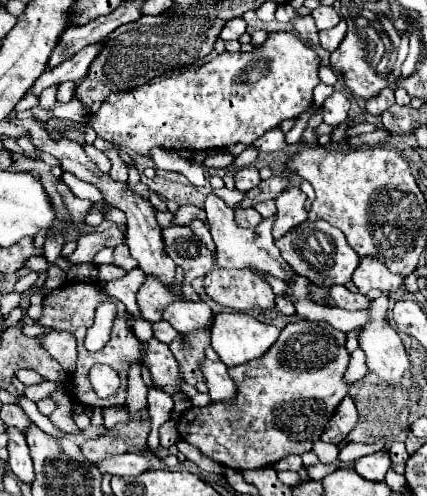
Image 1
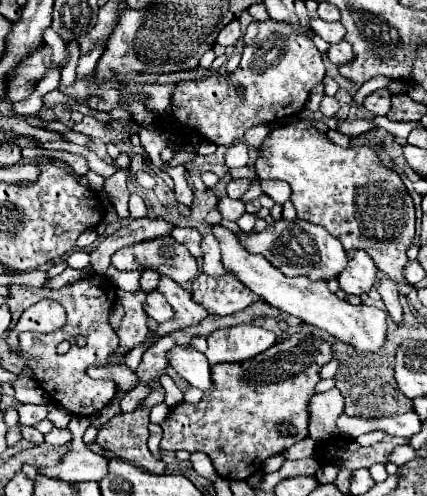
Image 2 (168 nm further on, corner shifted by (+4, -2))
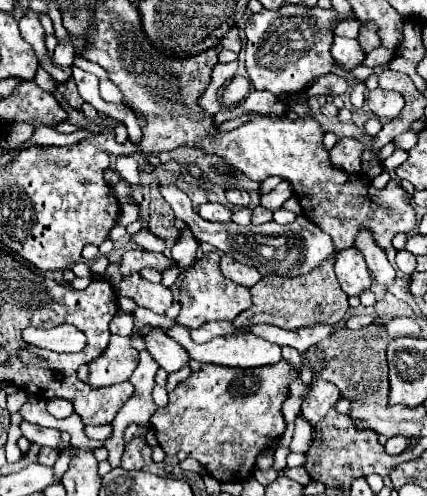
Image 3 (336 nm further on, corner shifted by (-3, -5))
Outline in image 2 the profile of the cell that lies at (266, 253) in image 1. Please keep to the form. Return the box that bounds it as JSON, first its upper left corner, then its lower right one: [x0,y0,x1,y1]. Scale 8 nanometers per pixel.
[212,224,386,352]

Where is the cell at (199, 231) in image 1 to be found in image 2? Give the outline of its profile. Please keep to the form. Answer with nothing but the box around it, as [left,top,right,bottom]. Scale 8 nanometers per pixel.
[202,234,230,276]

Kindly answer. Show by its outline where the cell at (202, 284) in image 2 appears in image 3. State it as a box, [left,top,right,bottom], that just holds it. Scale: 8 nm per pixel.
[177,253,251,329]

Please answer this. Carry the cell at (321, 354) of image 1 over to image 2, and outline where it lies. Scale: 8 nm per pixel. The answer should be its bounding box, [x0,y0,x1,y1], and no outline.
[160,334,332,480]

